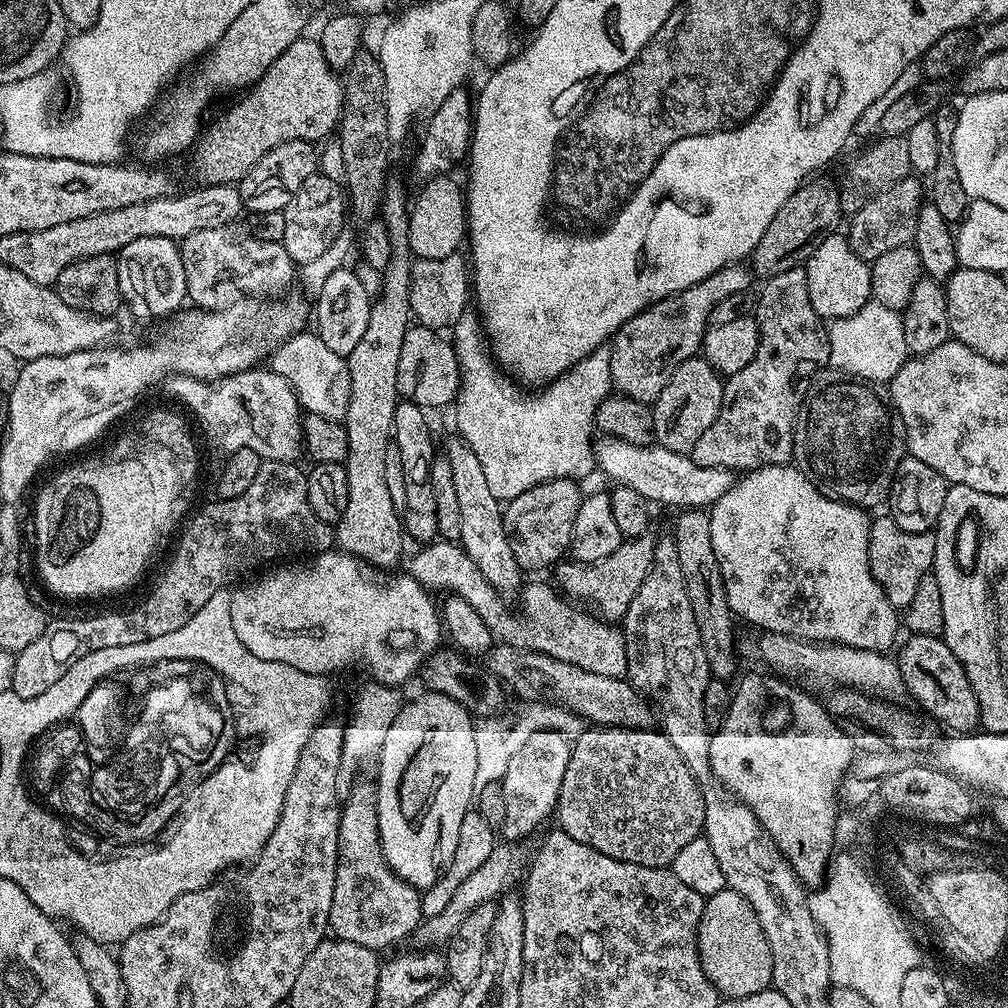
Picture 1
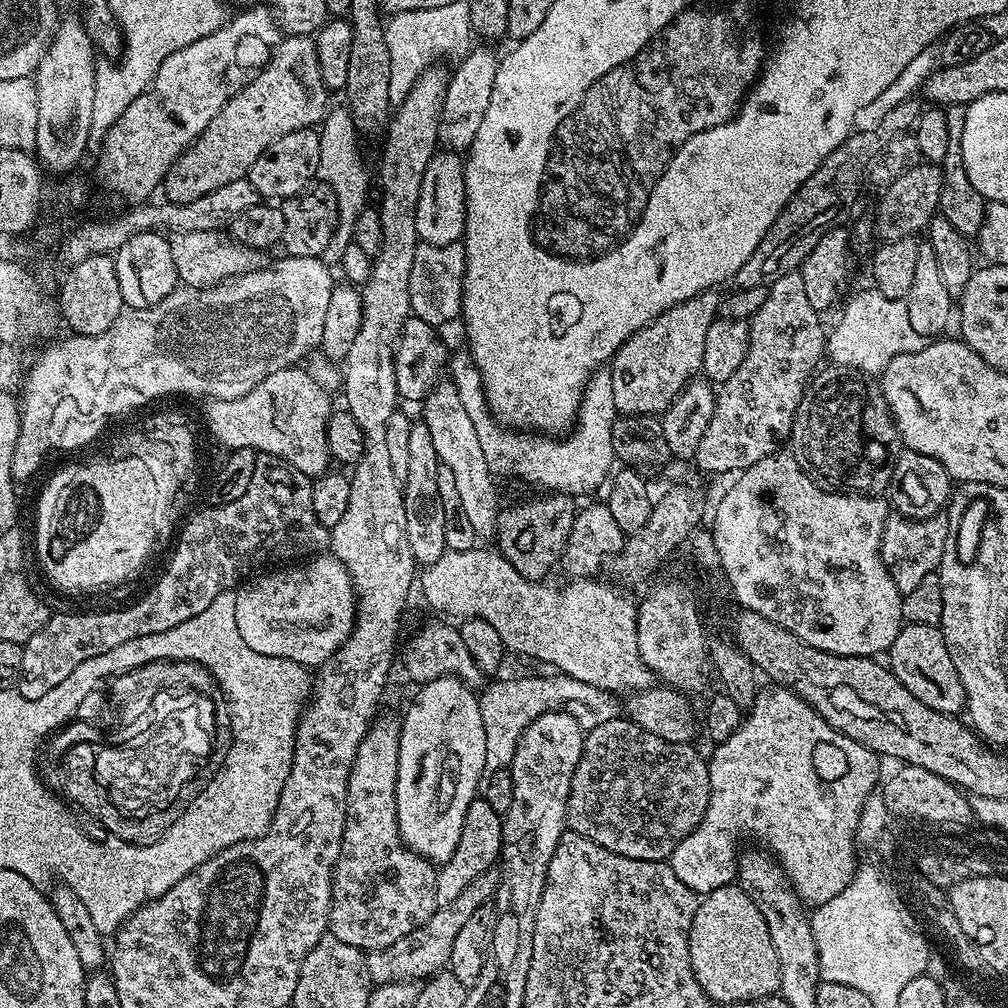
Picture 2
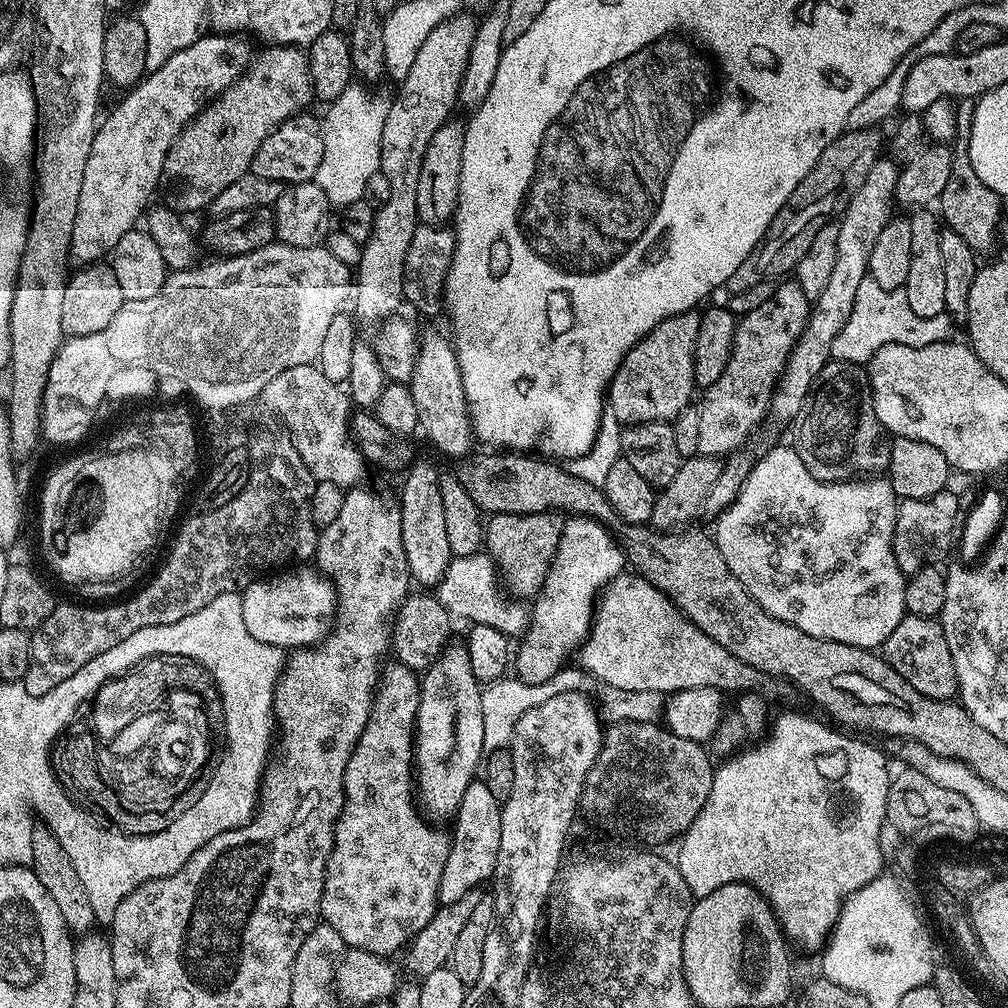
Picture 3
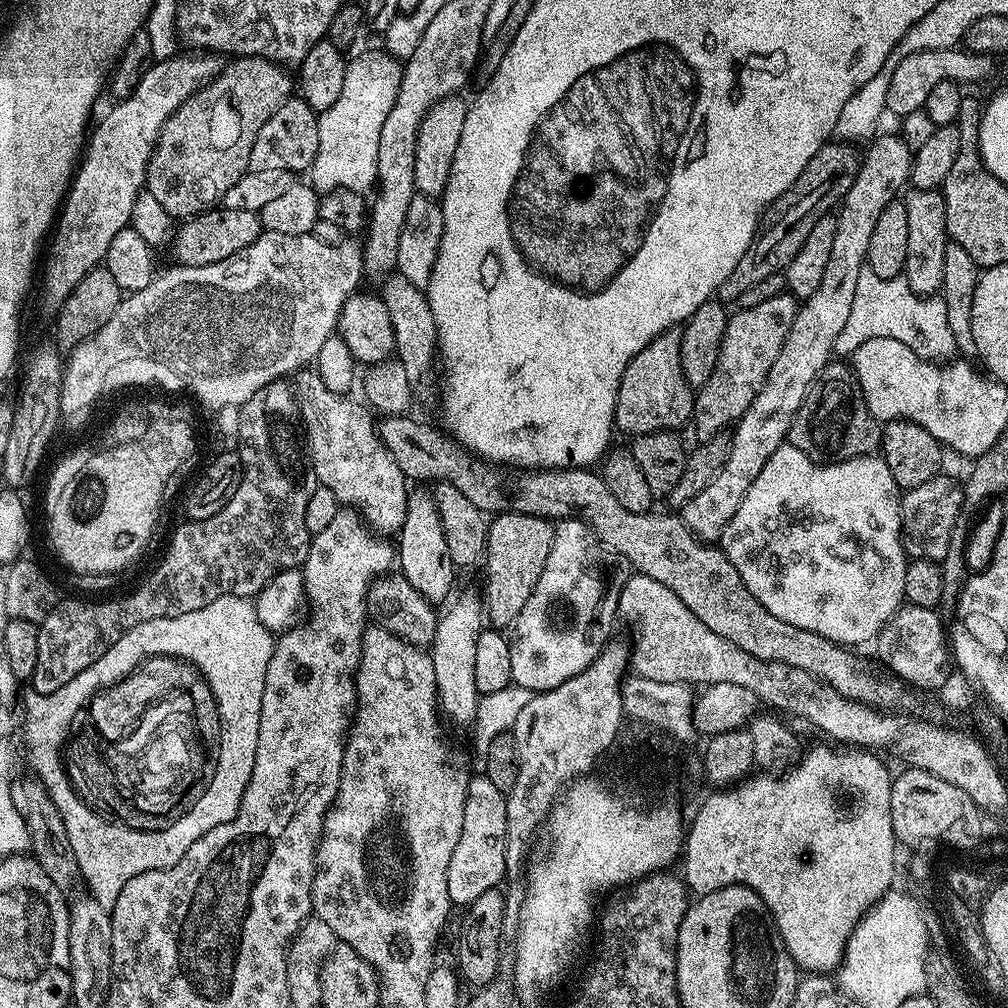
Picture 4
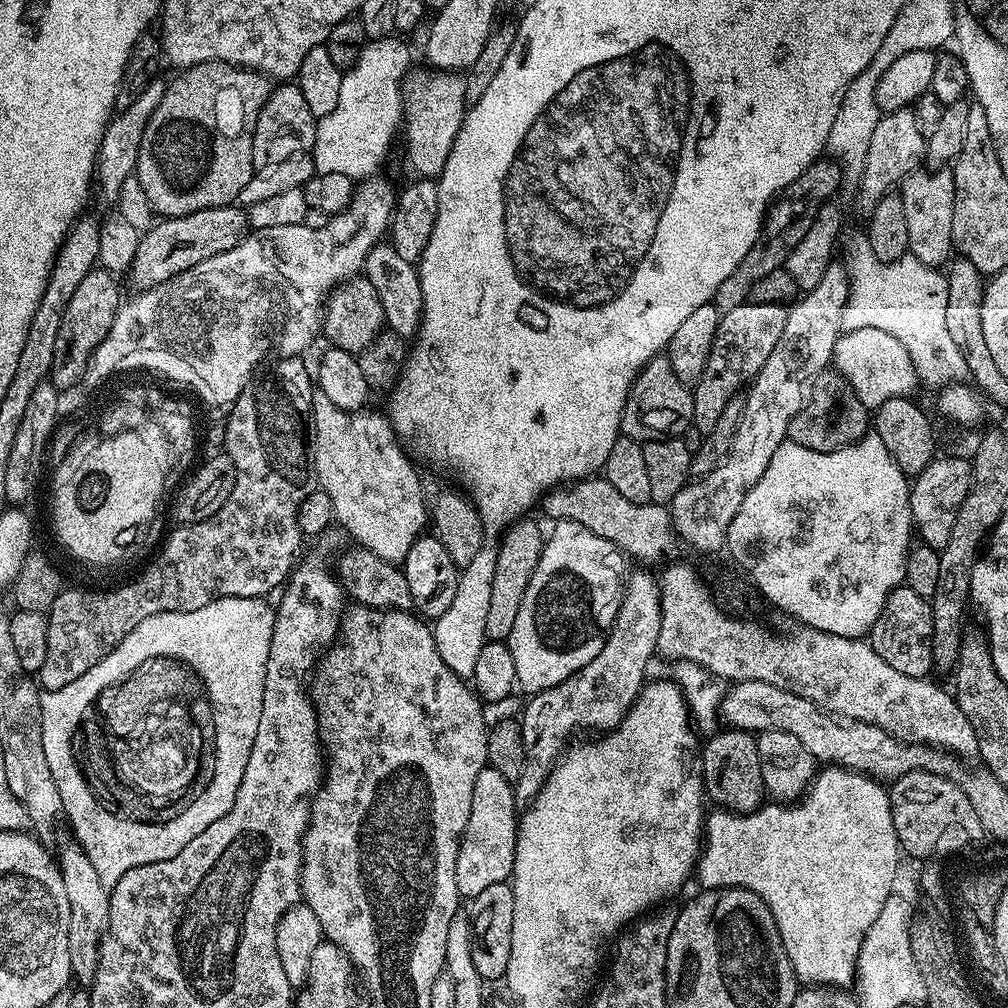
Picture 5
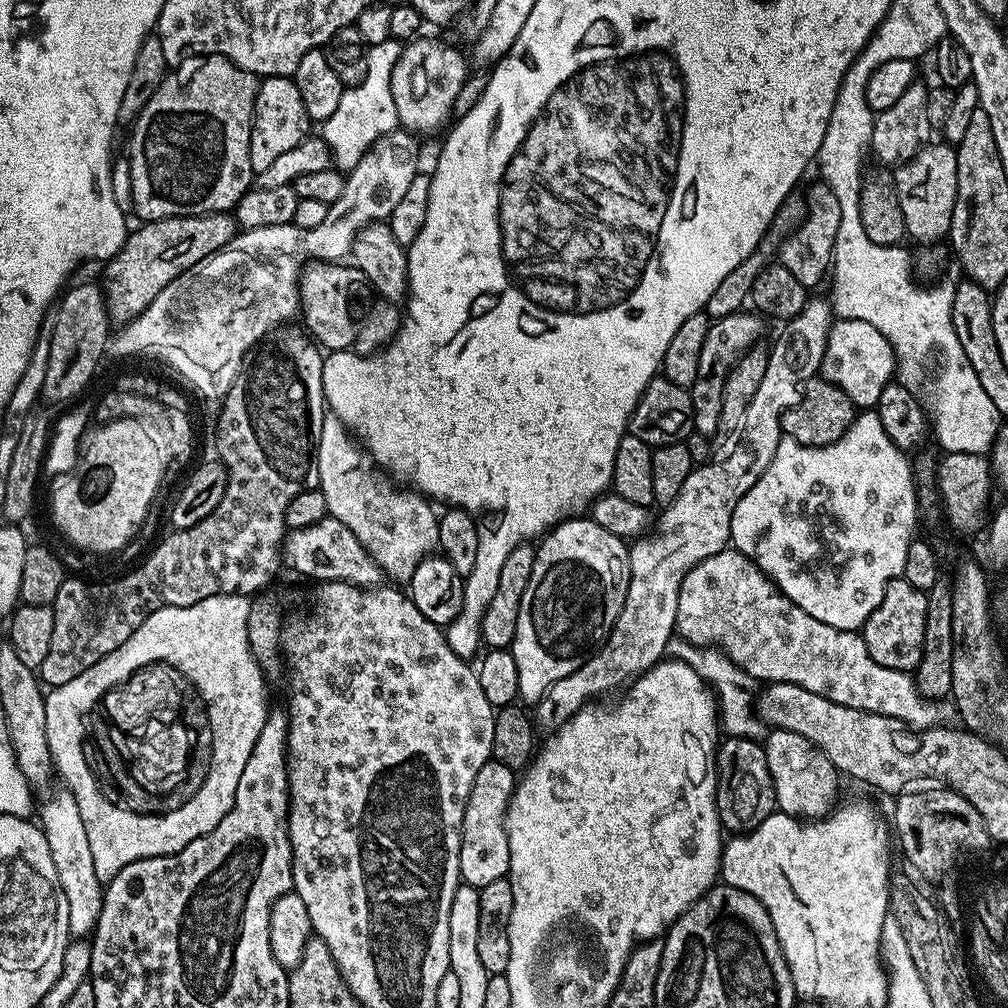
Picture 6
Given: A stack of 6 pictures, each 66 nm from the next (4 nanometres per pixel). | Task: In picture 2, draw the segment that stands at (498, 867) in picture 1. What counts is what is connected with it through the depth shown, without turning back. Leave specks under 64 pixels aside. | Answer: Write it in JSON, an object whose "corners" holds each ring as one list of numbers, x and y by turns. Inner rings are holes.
{"corners":[[495,867,486,869,458,898,439,905,422,926,410,930,410,934,402,934,398,942,390,942,385,948,374,948,366,956,366,976,373,985,389,984,395,980,419,981,441,971,450,958,450,950,454,947,454,937,462,931,462,926,478,911,478,906,489,903,495,897,496,887,500,881,499,871]]}

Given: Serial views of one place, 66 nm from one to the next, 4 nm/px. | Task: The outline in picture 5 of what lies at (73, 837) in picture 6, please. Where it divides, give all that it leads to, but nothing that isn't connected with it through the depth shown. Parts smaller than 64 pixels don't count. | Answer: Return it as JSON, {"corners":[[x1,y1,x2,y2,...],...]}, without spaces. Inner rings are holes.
{"corners":[[68,838,68,841,60,848,58,854,58,867,62,874,62,886,66,886,66,902,70,902,70,926,68,927,68,945,70,946,70,966,75,983,80,986,90,986,96,977,98,966,98,954,100,953,100,940,104,937,104,931,108,925,108,894,109,889,102,886,90,858,86,858,86,850,76,843,75,839]]}

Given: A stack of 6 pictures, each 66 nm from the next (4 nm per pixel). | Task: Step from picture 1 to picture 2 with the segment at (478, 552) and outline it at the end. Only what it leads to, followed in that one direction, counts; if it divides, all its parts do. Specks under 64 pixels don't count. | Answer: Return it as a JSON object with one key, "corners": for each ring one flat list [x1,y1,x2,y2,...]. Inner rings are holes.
{"corners":[[450,382,438,383,428,391,422,407,422,423,426,430,430,430,434,454,438,454,440,464,446,466,450,474,454,474,454,486,458,489,458,498,470,526,474,526,477,537,491,537,496,530,496,519,502,501,496,493,497,481,494,479,492,467,486,462,486,454,482,454,482,442,478,442,478,432,474,430,474,424,470,422,470,416,462,406,462,398,458,398,458,390]]}

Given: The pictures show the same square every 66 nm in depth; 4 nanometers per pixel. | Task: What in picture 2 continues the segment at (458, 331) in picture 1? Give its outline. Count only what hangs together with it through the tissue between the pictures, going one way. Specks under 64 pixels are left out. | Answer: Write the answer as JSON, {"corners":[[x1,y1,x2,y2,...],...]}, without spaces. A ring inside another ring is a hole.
{"corners":[[467,350,451,353,450,383,458,390,458,398,462,398,462,406,478,432,478,442,482,442,482,454,486,454,486,462,497,477,517,476,528,484,542,484,543,489,571,494,576,498,580,498,583,492,594,491,600,483,604,484,609,479,614,468,612,424,618,415,614,406,611,367,597,368,593,372,580,398,575,427,563,438,533,434,527,430,509,430,501,426,488,408,480,371]]}

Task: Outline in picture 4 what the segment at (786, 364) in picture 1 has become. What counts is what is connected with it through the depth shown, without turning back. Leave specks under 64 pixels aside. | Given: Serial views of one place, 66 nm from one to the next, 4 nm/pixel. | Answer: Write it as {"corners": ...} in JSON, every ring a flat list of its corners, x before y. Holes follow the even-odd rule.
{"corners":[[781,294,729,315,718,366,714,366,710,379,695,389,692,401,691,423,702,442,721,435,744,417,750,402,754,402,758,390,762,390,766,374,770,374,770,366,774,366,774,358,778,358,778,350,782,350,782,342,786,342,786,334,790,334,790,326,794,326,797,307,795,296]]}

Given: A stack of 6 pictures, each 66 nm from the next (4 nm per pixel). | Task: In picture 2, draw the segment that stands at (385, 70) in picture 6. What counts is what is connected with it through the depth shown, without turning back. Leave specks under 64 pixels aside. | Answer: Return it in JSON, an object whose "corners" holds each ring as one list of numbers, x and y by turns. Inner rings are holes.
{"corners":[[333,107,325,115,318,131,322,142,322,151,318,154,318,176,325,180,334,190,334,198,338,202,338,222,335,232,330,238,330,244,323,251,322,261,329,266,339,265,346,247,352,244,354,224,358,214,369,203,368,200,368,172,360,161,361,137,358,135,352,116,343,107]]}

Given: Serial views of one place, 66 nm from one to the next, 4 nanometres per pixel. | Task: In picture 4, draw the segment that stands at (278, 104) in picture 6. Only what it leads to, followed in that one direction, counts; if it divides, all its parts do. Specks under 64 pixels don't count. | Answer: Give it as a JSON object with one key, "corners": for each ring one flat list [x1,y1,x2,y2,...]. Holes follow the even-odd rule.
{"corners":[[293,94,283,100,266,118,258,138,254,138,254,150,250,150,249,172,258,170,286,170,293,174,307,173,318,154,318,113,299,95]]}

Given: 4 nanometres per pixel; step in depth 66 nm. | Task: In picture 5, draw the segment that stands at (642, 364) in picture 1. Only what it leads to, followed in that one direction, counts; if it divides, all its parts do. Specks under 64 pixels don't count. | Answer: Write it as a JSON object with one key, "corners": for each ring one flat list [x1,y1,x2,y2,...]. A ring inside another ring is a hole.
{"corners":[[661,354,646,362,644,369,636,375,622,410,620,430,623,435,639,442,680,438,693,427,693,414,692,388,678,382,678,374,674,374,667,355]]}

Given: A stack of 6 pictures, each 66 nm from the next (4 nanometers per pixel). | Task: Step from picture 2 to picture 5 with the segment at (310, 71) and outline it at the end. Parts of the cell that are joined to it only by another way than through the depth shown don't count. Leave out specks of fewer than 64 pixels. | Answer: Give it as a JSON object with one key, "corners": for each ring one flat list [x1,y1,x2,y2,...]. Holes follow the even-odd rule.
{"corners":[[211,60,185,68,171,85,164,89,162,102,150,114,136,159,134,175,142,186,157,217,189,216,198,210,232,204,242,186,250,182,252,167,252,135,258,114,270,91,269,77,250,68,237,68,221,60]]}

